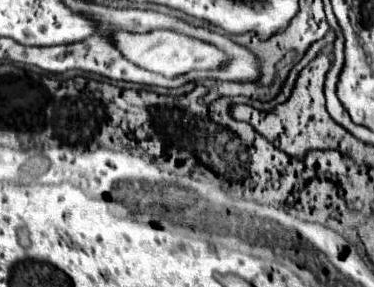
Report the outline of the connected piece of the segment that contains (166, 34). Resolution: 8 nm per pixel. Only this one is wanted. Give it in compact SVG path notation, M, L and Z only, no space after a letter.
M167 29L145 33L145 35L119 31L119 33L115 33L115 43L121 49L121 53L125 53L125 57L129 61L135 61L135 63L143 65L145 69L163 73L165 77L181 75L181 73L187 73L191 69L213 69L213 67L219 67L225 59L221 55L221 51L215 49L213 45L203 43L199 39L193 39L193 37L185 37L185 35L173 33L173 31L167 31Z

